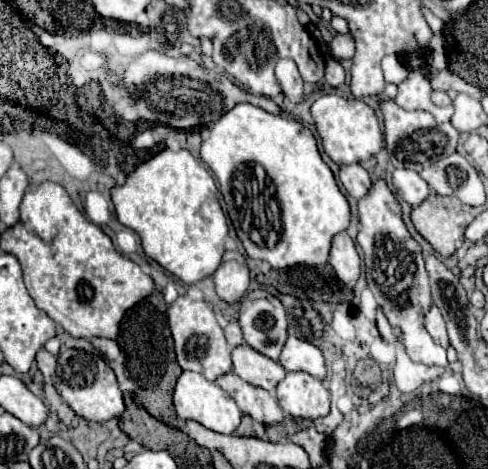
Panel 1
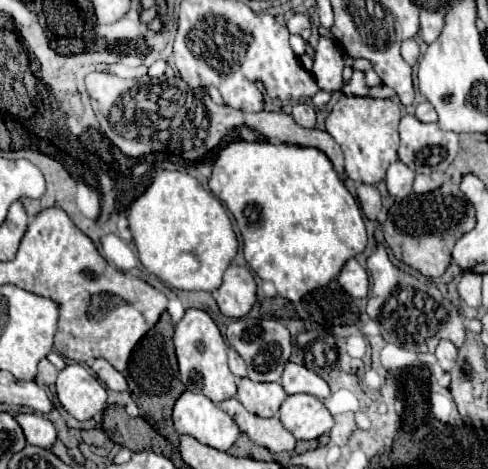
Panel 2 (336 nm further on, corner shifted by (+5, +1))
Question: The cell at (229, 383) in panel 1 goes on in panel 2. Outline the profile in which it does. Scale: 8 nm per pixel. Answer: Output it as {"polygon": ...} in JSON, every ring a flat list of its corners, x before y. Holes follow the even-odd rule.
{"polygon":[[234,397,226,399,224,403,220,403,220,407,238,423,240,431,246,433,254,443,270,449,272,453,292,451,294,449,296,439,294,439,294,435,290,431,284,429,284,425,280,423,280,419,276,419,276,417,262,419,258,415,252,415]]}

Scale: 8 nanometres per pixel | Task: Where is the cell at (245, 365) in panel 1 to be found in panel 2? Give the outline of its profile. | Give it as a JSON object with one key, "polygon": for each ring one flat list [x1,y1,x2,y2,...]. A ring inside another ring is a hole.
{"polygon":[[248,377,238,379,236,399,258,417,274,417,286,399,286,391,280,383,256,383]]}

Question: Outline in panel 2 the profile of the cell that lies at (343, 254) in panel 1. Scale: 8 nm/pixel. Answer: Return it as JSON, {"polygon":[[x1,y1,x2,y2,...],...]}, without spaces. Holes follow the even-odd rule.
{"polygon":[[352,257,344,263,338,283,350,297,366,297,368,295,368,273,366,269]]}

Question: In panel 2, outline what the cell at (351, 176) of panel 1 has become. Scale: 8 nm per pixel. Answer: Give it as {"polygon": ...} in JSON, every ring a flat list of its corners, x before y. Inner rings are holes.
{"polygon":[[360,183,356,187,356,195,358,195,358,201,360,201,364,215,368,219,376,219,376,215,380,213,380,193,378,193,378,189,374,185]]}

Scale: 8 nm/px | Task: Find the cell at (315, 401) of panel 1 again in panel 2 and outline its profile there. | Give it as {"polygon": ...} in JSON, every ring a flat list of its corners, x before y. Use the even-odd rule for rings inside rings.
{"polygon":[[288,395,278,411,278,419,296,439,318,439,334,425,330,411,314,395]]}

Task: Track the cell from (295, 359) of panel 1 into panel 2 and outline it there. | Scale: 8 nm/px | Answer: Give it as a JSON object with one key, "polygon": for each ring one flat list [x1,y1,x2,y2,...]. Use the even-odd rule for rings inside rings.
{"polygon":[[292,361,286,363,280,385,290,395,294,395,294,393,310,393,310,395,314,395,318,399,326,399,330,395,328,383,320,375,316,375,314,371,306,369,304,365,298,365,298,363,292,363]]}

